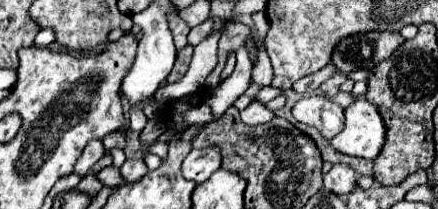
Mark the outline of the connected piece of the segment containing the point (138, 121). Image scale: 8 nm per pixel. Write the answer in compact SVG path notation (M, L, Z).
M131 107L131 125L129 125L131 131L137 131L137 133L143 131L143 127L147 125L147 121L149 121L149 119L145 117L141 109L133 109L133 107Z

